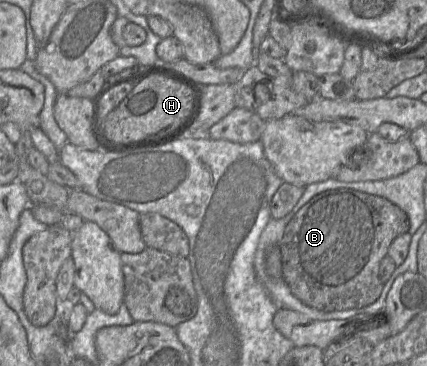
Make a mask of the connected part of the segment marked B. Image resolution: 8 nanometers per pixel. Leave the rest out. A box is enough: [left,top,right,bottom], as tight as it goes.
[279,189,409,311]

